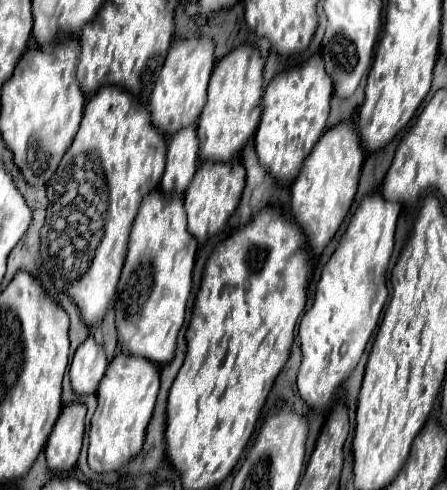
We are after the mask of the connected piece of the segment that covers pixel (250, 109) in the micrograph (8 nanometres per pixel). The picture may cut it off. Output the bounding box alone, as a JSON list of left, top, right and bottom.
[197,45,263,161]

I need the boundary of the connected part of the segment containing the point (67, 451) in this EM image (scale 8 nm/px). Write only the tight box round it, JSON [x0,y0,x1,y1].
[45,403,87,471]

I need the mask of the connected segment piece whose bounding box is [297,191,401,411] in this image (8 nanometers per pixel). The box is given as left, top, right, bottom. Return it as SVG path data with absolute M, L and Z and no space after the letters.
M371 191L361 199L335 253L323 267L313 307L299 323L303 361L299 367L297 389L301 399L317 411L327 411L331 407L337 387L359 363L365 345L379 323L389 295L385 275L393 253L399 211L401 203L383 199L379 191Z

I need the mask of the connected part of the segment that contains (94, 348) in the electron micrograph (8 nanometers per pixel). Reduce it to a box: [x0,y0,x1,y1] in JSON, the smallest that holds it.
[69,335,109,395]

